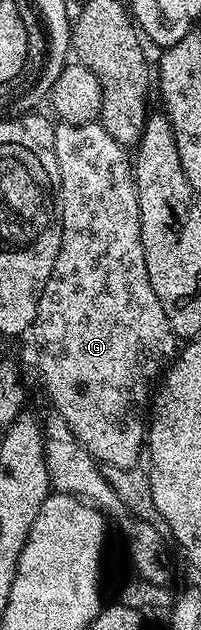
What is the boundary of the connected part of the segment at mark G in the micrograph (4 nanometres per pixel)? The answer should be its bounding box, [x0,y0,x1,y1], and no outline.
[30,121,178,471]

